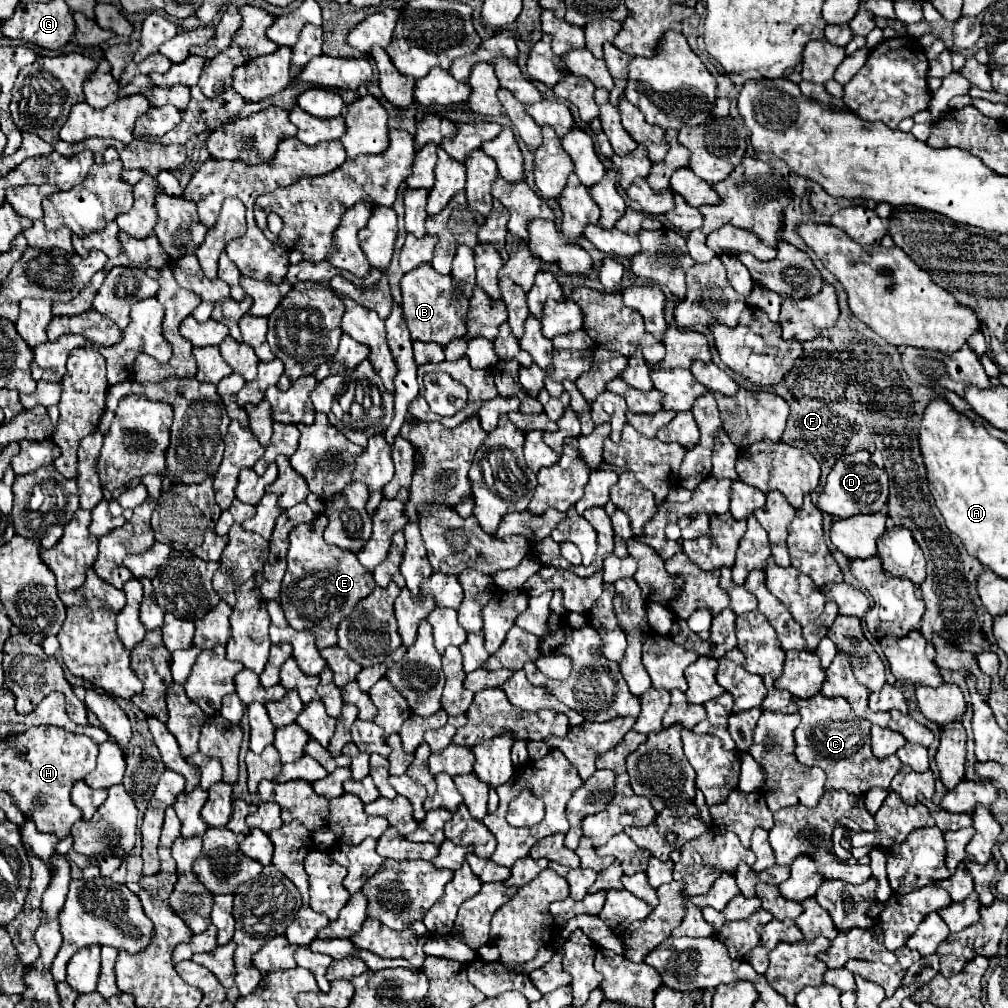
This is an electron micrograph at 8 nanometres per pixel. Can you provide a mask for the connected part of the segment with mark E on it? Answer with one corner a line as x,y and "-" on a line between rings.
320,514
316,520
298,524
290,530
288,568
282,578
280,606
294,630
306,630
316,636
316,648
336,646
336,626
354,610
354,606
374,590
374,578
368,574
352,552
324,542
322,532
328,518

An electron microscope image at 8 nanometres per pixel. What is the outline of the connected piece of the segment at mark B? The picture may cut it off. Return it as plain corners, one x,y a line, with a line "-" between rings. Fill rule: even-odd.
422,264
406,272
400,286
402,286
404,324
408,326
412,340
436,342
440,346
446,346
452,338
462,336
466,332
464,320
468,312
468,298
458,296
456,288
452,286
452,276
442,276
434,272
430,264

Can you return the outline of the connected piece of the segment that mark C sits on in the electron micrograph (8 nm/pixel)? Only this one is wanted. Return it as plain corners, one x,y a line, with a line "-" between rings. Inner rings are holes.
816,694
810,700
794,700
800,708
802,722
796,728
796,756
804,766
818,766
826,772
826,790
846,790
850,794
866,794
872,788
888,790
892,776
898,774
902,762
898,756
878,760
870,750
870,722
854,716
850,704
842,698
826,698

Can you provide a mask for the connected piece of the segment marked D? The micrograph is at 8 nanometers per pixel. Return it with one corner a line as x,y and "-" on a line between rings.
854,452
846,454
832,466
826,486
818,498
820,510
844,518
854,516
858,512
882,512
888,514
888,476
884,470
880,470
872,460
868,452

